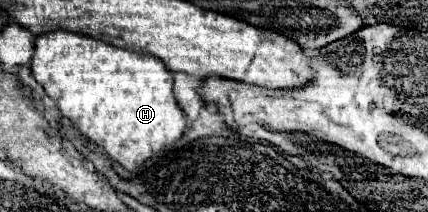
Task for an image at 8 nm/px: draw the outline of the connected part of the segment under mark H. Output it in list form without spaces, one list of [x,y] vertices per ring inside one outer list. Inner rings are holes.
[[[53,30],[35,38],[35,54],[31,58],[31,72],[43,86],[49,98],[57,98],[61,114],[79,128],[83,136],[101,146],[107,156],[133,172],[151,154],[175,144],[185,130],[185,114],[173,96],[173,76],[165,64],[149,54],[115,48],[85,34],[67,30]]]

